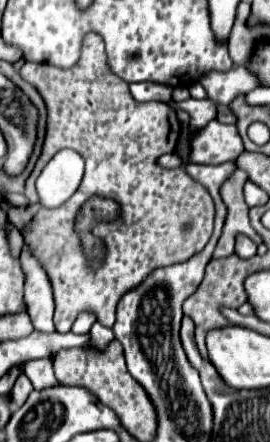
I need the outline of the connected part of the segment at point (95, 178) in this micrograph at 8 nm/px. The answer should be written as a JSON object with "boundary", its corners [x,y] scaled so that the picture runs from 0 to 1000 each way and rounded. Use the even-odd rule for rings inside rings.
{"boundary":[[[333,72],[311,86],[311,113],[289,131],[289,145],[274,145],[274,154],[237,158],[193,145],[89,140],[74,163],[89,181],[104,181],[111,190],[141,199],[141,208],[156,213],[178,240],[178,303],[170,303],[163,339],[156,339],[156,353],[126,389],[111,394],[96,412],[96,443],[111,448],[111,459],[144,457],[126,412],[215,339],[267,335],[319,367],[319,394],[281,439],[252,457],[237,457],[222,471],[148,473],[133,493],[119,498],[126,516],[111,516],[111,529],[96,543],[126,561],[126,575],[148,584],[148,593],[185,615],[185,633],[200,647],[200,679],[207,679],[207,706],[196,717],[207,747],[230,756],[259,751],[259,738],[296,706],[348,706],[385,738],[415,742],[430,729],[430,688],[452,665],[467,665],[481,652],[511,652],[511,643],[526,643],[526,633],[541,633],[541,624],[570,606],[681,593],[756,561],[756,552],[785,534],[796,491],[793,457],[778,439],[756,430],[756,421],[711,407],[681,380],[622,385],[585,371],[585,357],[600,348],[652,339],[652,326],[667,312],[667,276],[652,267],[652,253],[607,231],[504,231],[474,204],[474,186],[444,181],[400,158],[385,95],[363,77]],[[341,443],[415,448],[444,457],[444,471],[452,471],[430,498],[407,498],[407,502],[378,498],[341,516],[341,529],[385,548],[385,566],[393,566],[370,606],[333,606],[311,561],[304,561],[304,543],[274,516],[296,471]]]}

